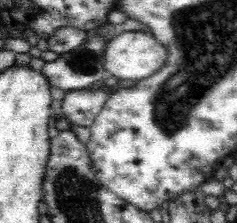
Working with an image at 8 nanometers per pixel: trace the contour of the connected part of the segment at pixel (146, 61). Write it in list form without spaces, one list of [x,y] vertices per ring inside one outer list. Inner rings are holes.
[[[118,31],[105,47],[104,70],[121,80],[142,81],[165,65],[167,49],[151,33]]]

